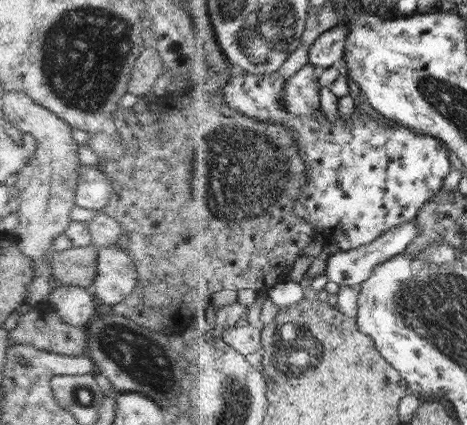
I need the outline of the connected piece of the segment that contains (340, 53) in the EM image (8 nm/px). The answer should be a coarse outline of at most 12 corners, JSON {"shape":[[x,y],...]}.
{"shape":[[345,24],[319,37],[310,64],[336,68],[352,30]]}

